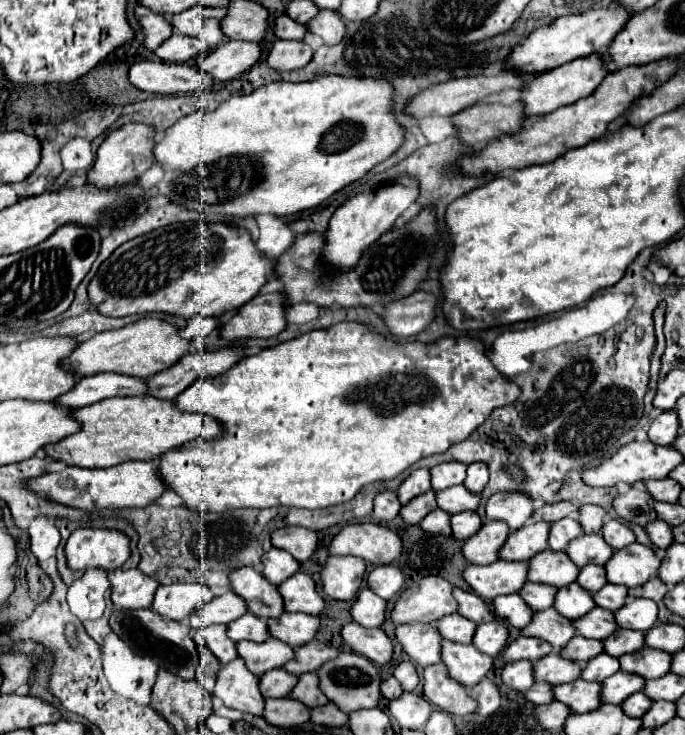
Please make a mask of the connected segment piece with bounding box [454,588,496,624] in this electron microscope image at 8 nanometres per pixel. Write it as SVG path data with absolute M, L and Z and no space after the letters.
M454 588L454 596L456 596L456 600L458 600L458 612L460 612L462 616L466 616L468 620L472 620L472 622L476 622L476 624L496 620L496 616L494 616L494 612L490 610L490 606L488 606L480 596L476 596L476 592Z

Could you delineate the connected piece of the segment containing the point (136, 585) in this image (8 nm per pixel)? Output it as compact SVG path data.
M116 568L112 574L112 602L116 608L150 608L158 582L140 570Z

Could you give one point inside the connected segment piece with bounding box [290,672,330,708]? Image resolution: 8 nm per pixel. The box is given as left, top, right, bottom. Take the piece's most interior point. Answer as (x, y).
(308, 690)

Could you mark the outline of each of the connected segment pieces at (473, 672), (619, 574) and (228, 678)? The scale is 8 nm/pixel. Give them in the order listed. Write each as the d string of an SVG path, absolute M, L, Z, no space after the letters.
M450 640L442 644L442 662L448 666L450 676L466 688L478 684L492 668L492 658L474 644L456 644Z
M634 542L626 548L616 550L604 568L610 584L624 584L628 588L634 588L646 584L658 574L660 556L654 548Z
M236 658L222 666L216 678L214 696L218 696L226 706L250 712L250 714L262 714L264 712L264 696L260 692L260 678L252 674L244 660Z

